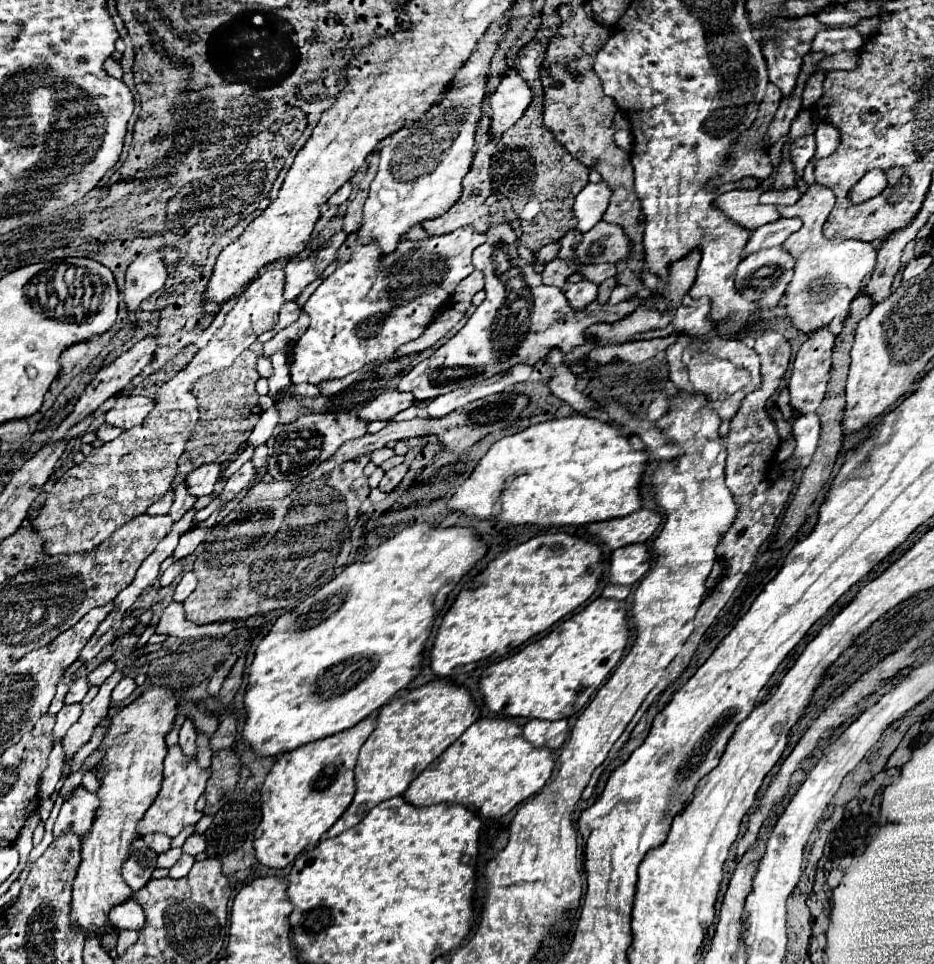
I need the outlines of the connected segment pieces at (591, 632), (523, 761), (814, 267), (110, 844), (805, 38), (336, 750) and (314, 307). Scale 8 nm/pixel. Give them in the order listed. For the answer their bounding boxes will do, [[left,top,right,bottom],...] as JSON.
[[479,598,629,720],[403,718,555,818],[777,186,877,334],[69,686,183,936],[763,16,823,96],[255,712,377,868],[291,226,483,384]]

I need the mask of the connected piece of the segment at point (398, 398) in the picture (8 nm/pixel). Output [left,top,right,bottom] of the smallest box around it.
[359,390,415,422]

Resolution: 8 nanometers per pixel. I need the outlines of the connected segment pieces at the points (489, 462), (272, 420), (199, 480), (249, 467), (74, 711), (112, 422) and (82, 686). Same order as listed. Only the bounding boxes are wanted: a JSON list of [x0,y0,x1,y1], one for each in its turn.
[[447,416,649,526],[247,406,279,446],[185,464,221,498],[195,462,255,522],[53,704,81,742],[105,396,155,430],[65,674,89,704]]

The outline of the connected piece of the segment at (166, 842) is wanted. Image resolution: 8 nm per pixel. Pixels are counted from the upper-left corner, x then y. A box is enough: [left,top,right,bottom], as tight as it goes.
[143,834,171,854]

